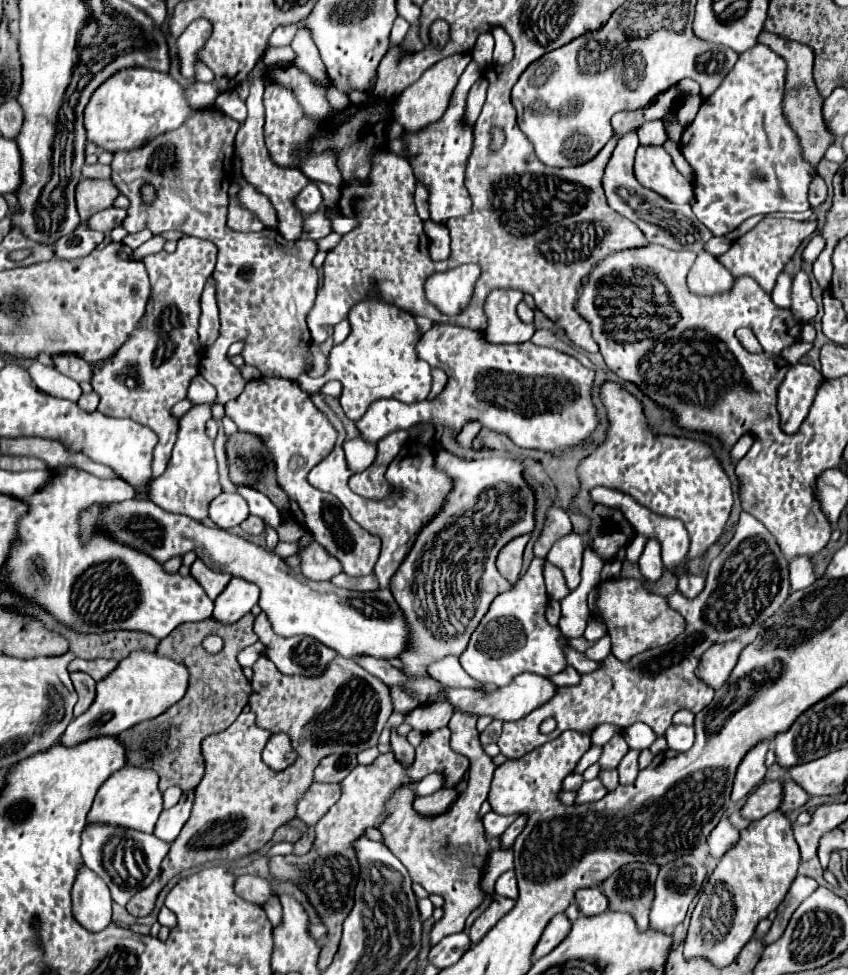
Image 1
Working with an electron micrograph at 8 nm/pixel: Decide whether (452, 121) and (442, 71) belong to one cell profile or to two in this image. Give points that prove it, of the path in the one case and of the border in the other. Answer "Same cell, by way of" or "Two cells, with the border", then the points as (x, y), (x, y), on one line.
Two cells, with the border (426, 128), (429, 124), (434, 124), (443, 117), (448, 108), (453, 90), (455, 90), (461, 74), (467, 69), (469, 63)

